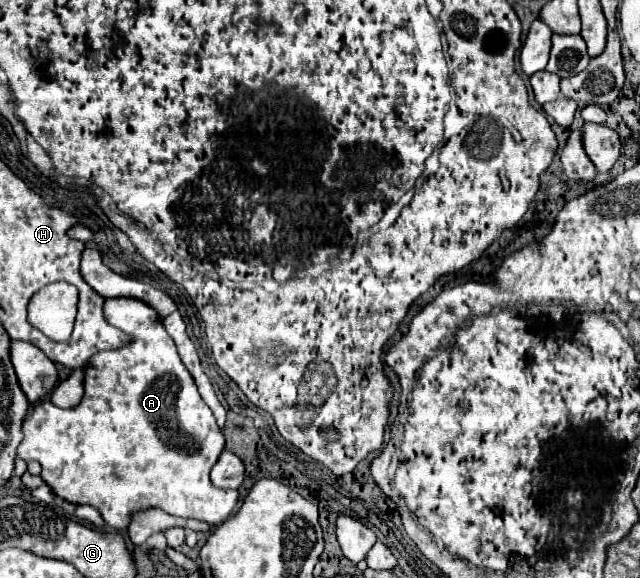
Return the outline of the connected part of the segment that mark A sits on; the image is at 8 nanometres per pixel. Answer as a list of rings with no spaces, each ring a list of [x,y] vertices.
[[[132,297],[106,299],[104,317],[111,325],[132,335],[134,343],[118,351],[100,351],[88,359],[84,369],[84,397],[76,407],[62,409],[42,399],[22,423],[24,437],[18,445],[18,457],[24,461],[36,459],[42,465],[40,477],[58,497],[74,505],[98,509],[104,523],[116,531],[126,531],[134,513],[152,507],[176,517],[192,517],[210,525],[220,525],[230,517],[238,501],[238,491],[218,489],[210,481],[210,469],[224,449],[224,435],[210,407],[202,401],[172,337],[166,333],[158,313]]]

